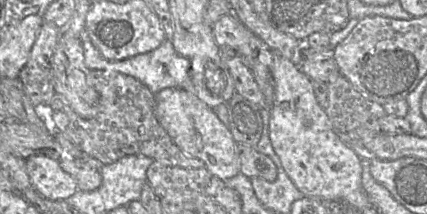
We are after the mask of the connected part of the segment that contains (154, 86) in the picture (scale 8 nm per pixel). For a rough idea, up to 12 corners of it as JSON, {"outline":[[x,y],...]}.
{"outline":[[85,30],[79,38],[90,70],[130,75],[153,93],[191,91],[191,62],[170,40],[123,60],[102,56]]}

